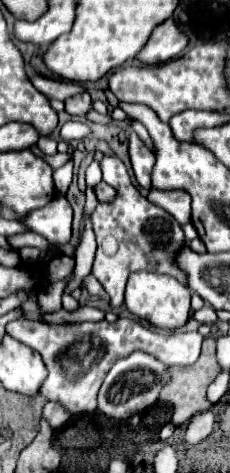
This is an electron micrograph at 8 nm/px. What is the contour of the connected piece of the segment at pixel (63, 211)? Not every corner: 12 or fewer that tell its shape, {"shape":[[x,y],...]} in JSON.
{"shape":[[58,196],[22,224],[50,242],[66,242],[72,208]]}

